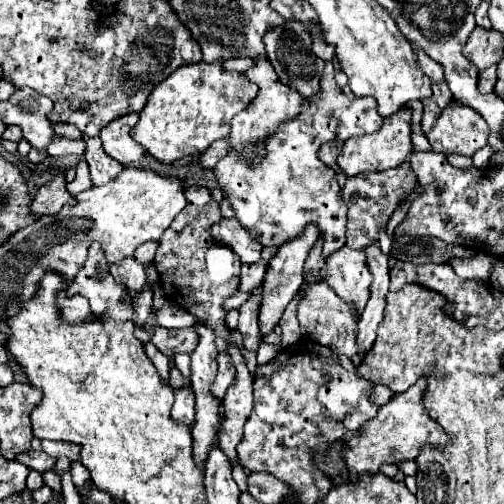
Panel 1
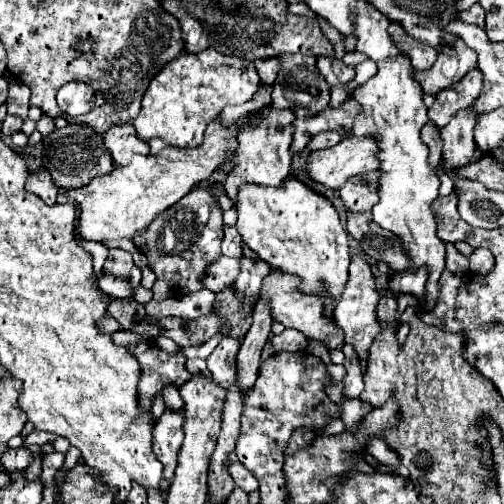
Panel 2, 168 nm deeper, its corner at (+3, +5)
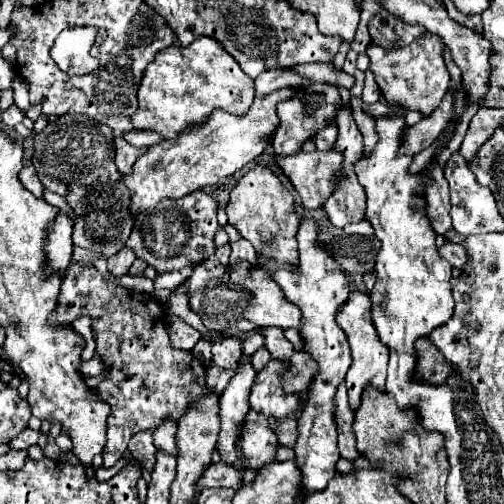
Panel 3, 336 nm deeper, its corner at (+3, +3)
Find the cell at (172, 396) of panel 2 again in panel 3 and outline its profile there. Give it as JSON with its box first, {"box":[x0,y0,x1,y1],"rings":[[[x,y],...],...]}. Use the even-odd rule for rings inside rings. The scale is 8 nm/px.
{"box":[153,420,177,456],"rings":[[[165,420],[153,434],[155,438],[155,446],[159,450],[163,450],[165,454],[173,454],[177,456],[177,446],[175,446],[175,430],[177,430],[177,424],[171,422],[171,420]]]}

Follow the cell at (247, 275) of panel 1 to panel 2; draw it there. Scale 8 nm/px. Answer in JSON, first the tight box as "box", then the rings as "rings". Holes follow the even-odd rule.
{"box":[203,256,241,292],"rings":[[[221,256],[207,270],[207,276],[203,278],[203,284],[205,284],[205,288],[209,288],[213,292],[221,292],[221,290],[231,288],[235,284],[239,272],[241,272],[241,262],[237,258]]]}

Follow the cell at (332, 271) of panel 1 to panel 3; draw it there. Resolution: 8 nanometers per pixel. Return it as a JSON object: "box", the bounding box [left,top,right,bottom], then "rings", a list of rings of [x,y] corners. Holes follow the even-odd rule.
{"box":[337,292,389,410],"rings":[[[351,292],[349,300],[345,302],[345,308],[341,308],[341,312],[337,314],[337,322],[341,324],[341,330],[345,332],[353,354],[353,364],[347,372],[345,386],[349,394],[349,404],[353,410],[357,410],[361,404],[361,394],[367,386],[385,392],[385,368],[389,362],[389,348],[385,348],[381,340],[377,340],[377,332],[369,320],[369,296],[365,292]]]}

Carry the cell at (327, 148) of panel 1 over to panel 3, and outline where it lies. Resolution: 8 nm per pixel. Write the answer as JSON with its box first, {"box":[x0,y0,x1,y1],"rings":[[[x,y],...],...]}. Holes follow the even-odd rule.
{"box":[313,124,337,150],"rings":[[[329,124],[321,132],[317,132],[317,136],[313,136],[313,142],[319,150],[331,150],[335,140],[337,140],[337,124]]]}

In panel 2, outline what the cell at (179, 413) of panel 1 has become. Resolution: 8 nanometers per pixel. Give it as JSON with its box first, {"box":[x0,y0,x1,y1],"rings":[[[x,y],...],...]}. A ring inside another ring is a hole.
{"box":[153,408,185,492],"rings":[[[167,408],[157,420],[153,430],[153,452],[157,454],[157,458],[161,458],[161,462],[165,462],[165,474],[163,474],[163,486],[161,486],[163,492],[169,488],[173,480],[177,454],[183,442],[183,422],[185,422],[183,410]]]}

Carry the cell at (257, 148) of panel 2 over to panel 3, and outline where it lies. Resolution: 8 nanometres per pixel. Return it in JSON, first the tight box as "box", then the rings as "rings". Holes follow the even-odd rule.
{"box":[227,166,299,270],"rings":[[[255,166],[249,170],[237,186],[231,190],[231,198],[227,204],[229,224],[237,228],[241,238],[249,240],[255,246],[257,258],[265,258],[265,266],[277,270],[283,264],[297,264],[297,228],[299,218],[295,214],[295,200],[291,192],[279,182],[279,178],[267,166]]]}

